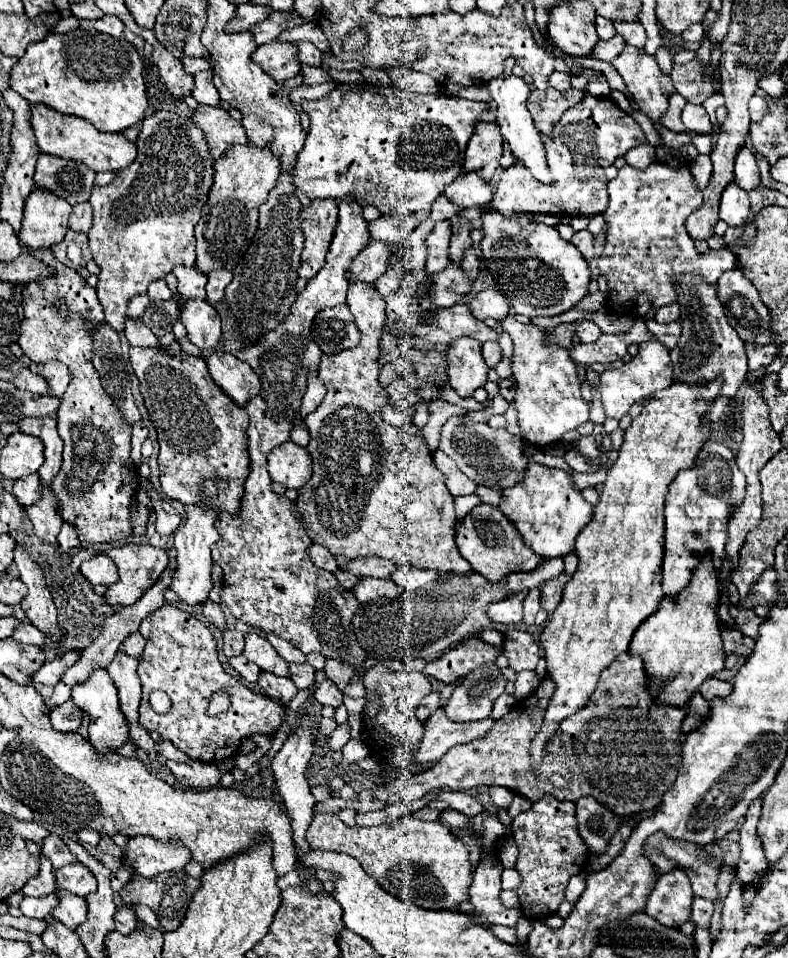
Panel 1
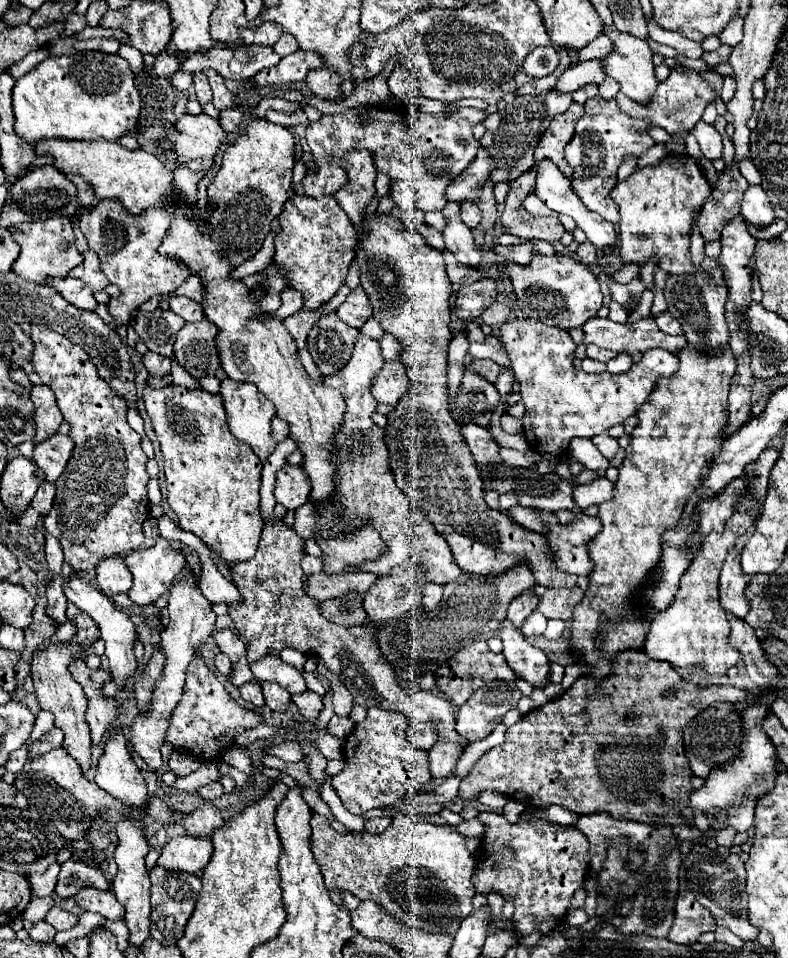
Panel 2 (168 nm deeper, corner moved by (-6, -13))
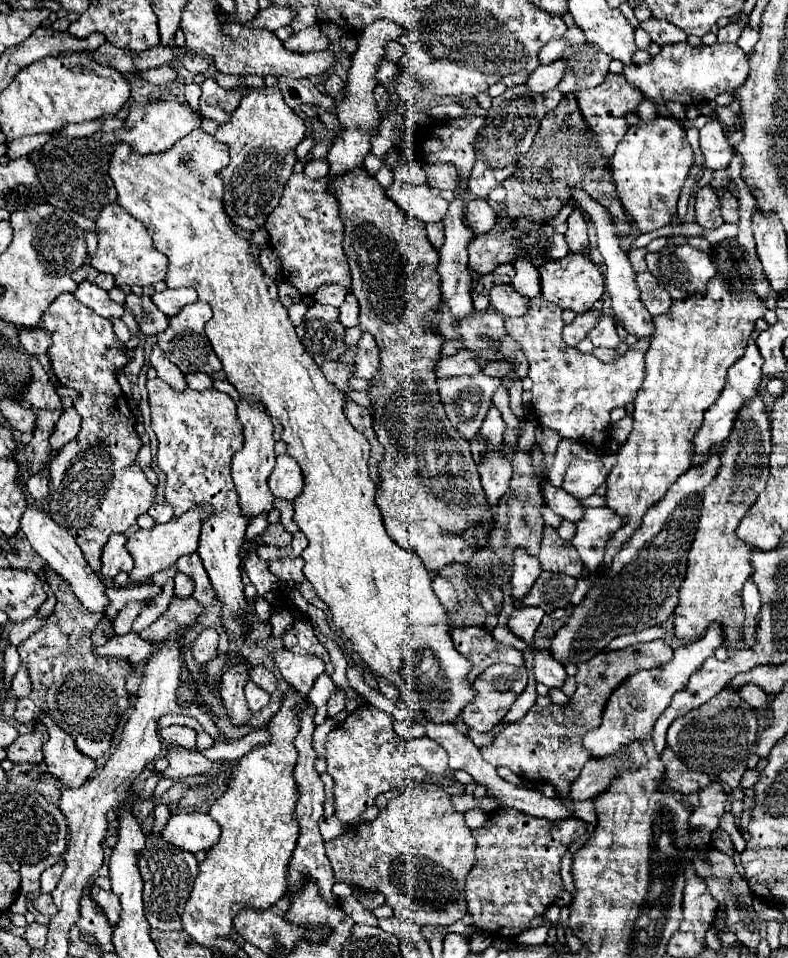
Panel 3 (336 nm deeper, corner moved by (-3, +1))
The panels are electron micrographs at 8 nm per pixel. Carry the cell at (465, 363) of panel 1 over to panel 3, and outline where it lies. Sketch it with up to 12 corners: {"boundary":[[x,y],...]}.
{"boundary":[[485,376],[439,380],[451,426],[473,438],[499,380]]}

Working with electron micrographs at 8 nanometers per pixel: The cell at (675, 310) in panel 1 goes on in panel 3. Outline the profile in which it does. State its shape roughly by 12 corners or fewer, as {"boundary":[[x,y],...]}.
{"boundary":[[649,272],[637,274],[651,316],[669,312],[669,292]]}

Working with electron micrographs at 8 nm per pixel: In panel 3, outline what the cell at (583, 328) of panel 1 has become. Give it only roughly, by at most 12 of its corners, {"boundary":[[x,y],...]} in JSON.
{"boundary":[[611,316],[587,334],[593,346],[617,348],[621,342]]}

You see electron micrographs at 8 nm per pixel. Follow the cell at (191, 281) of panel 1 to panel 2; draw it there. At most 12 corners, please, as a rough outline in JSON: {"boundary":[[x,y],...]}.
{"boundary":[[186,296],[170,298],[170,310],[188,322],[206,318]]}

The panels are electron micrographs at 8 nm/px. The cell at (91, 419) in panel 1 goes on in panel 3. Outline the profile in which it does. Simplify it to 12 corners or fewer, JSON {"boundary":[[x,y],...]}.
{"boundary":[[64,293],[49,360],[81,396],[49,514],[93,572],[155,500],[111,320]]}

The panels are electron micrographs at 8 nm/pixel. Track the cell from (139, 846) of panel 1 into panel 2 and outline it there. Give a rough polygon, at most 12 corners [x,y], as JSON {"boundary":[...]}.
{"boundary":[[176,836],[156,864],[196,874],[212,856],[210,838]]}

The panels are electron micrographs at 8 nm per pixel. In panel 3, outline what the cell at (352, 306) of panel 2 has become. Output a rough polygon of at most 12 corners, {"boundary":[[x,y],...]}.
{"boundary":[[351,292],[339,308],[343,328],[359,324],[359,304]]}

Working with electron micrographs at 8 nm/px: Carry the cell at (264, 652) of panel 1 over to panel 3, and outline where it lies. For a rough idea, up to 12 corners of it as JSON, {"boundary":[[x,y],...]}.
{"boundary":[[281,648],[273,656],[283,678],[303,696],[325,672],[319,656]]}

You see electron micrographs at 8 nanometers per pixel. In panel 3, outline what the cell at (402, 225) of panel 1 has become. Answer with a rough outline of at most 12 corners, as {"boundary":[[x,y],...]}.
{"boundary":[[441,222],[427,224],[427,238],[437,250],[443,246]]}

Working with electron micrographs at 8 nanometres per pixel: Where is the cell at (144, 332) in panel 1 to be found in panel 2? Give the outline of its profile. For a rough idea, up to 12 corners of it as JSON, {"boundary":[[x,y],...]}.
{"boundary":[[156,352],[142,356],[146,370],[162,378],[170,372],[170,358]]}

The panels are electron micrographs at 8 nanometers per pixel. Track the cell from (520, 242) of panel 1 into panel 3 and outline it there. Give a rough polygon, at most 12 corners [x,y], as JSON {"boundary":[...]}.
{"boundary":[[581,254],[539,268],[541,296],[577,314],[605,292]]}

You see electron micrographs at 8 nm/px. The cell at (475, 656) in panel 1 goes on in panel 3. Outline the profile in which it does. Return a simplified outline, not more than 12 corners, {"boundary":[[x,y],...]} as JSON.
{"boundary":[[479,626],[453,628],[473,664],[471,682],[495,662],[523,666],[523,654]]}

